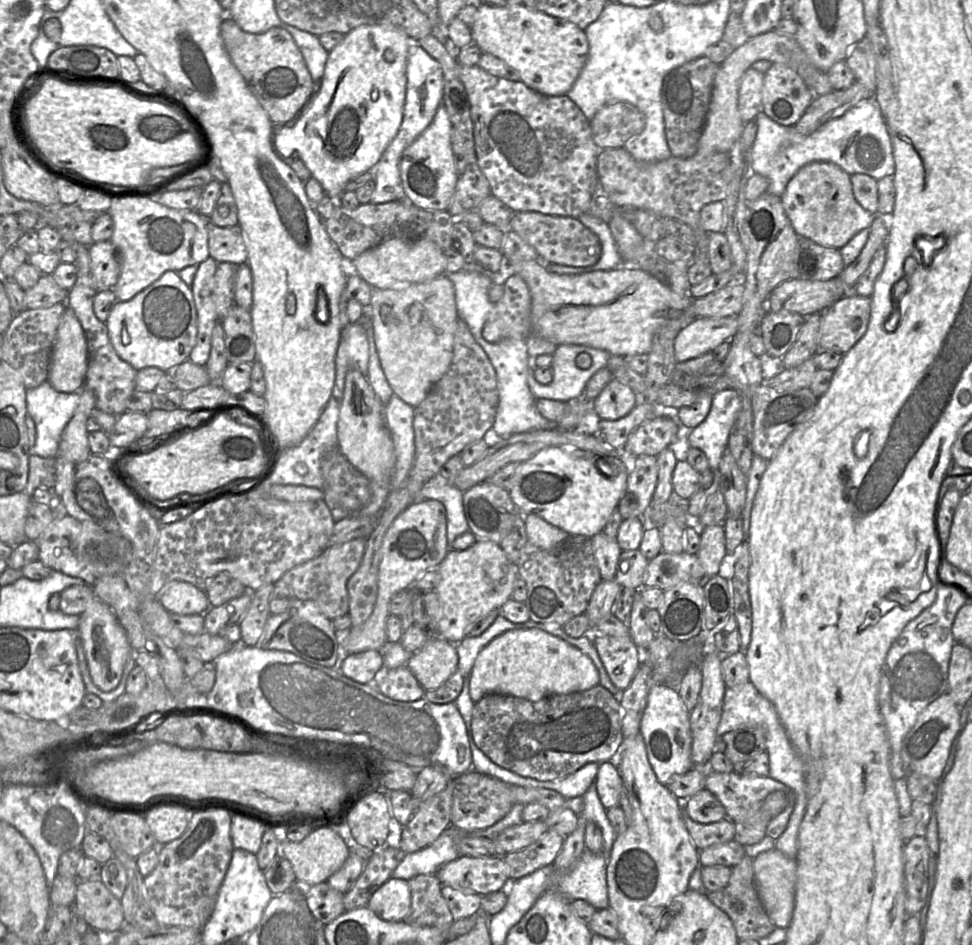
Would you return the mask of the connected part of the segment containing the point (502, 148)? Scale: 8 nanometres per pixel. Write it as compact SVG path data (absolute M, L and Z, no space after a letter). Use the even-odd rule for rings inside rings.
M459 63L459 78L463 83L470 102L470 114L473 122L473 137L477 163L490 185L490 194L502 201L514 212L534 211L546 215L574 217L587 213L591 208L592 197L596 197L598 190L597 156L600 148L594 143L590 121L581 109L566 94L548 96L541 94L522 81L511 81L497 77L485 71L478 65L466 66Z

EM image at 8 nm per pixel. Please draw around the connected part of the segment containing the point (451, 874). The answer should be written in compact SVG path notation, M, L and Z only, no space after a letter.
M459 856L444 864L436 873L442 886L450 886L465 894L482 897L510 885L508 866L500 856Z

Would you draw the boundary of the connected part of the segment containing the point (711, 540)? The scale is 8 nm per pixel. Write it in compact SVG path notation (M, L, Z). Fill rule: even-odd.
M723 524L700 529L700 548L696 553L704 571L705 579L725 571L724 558L727 555Z

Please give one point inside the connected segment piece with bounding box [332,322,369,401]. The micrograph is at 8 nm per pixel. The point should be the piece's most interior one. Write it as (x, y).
(353, 351)

